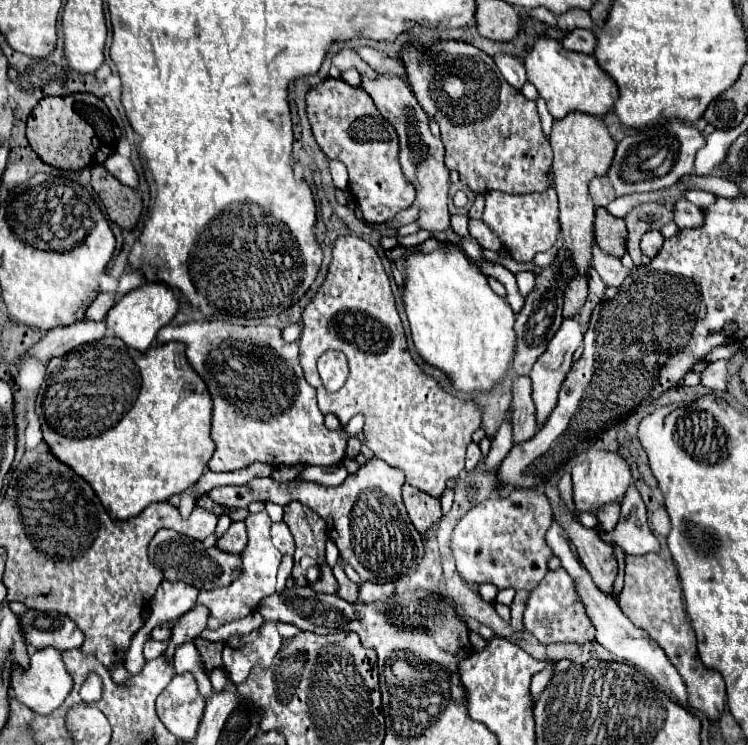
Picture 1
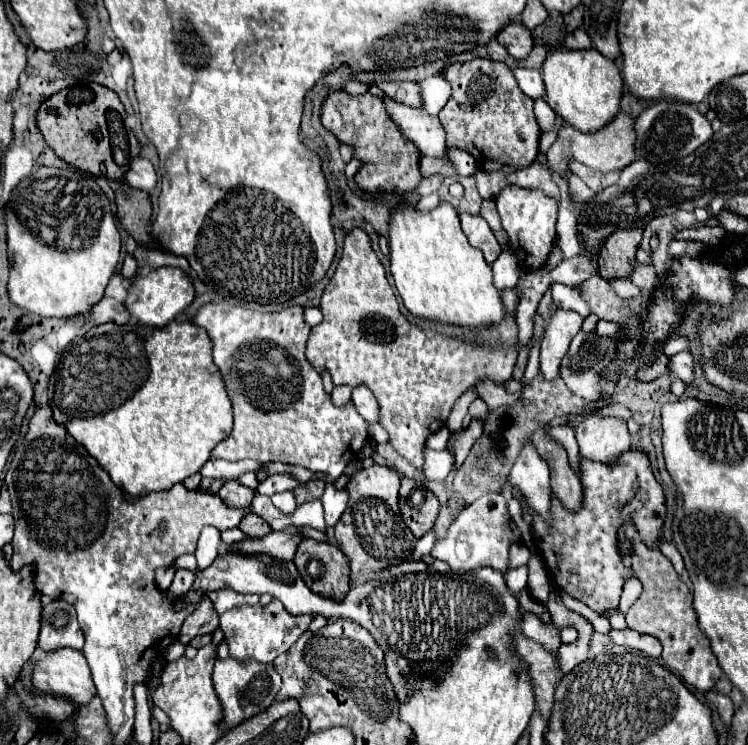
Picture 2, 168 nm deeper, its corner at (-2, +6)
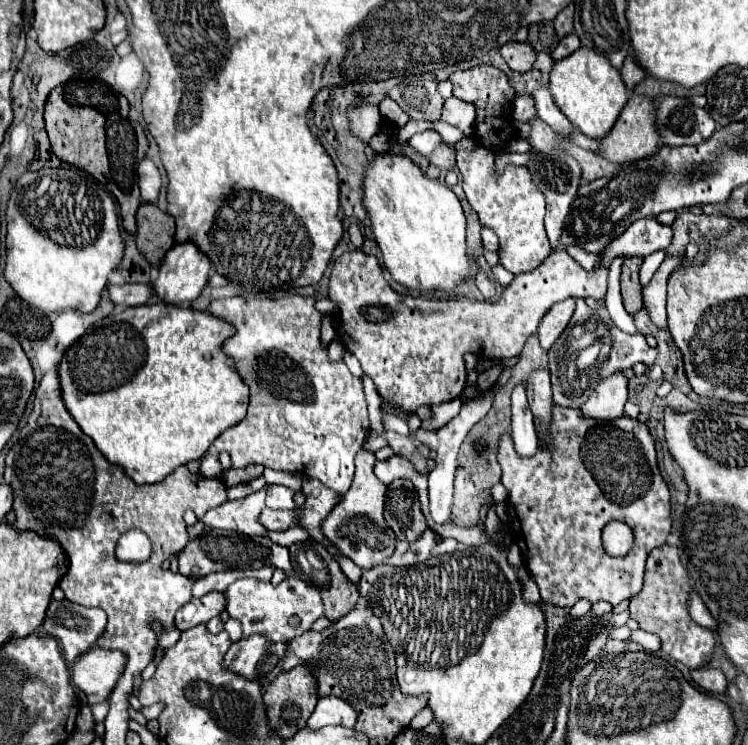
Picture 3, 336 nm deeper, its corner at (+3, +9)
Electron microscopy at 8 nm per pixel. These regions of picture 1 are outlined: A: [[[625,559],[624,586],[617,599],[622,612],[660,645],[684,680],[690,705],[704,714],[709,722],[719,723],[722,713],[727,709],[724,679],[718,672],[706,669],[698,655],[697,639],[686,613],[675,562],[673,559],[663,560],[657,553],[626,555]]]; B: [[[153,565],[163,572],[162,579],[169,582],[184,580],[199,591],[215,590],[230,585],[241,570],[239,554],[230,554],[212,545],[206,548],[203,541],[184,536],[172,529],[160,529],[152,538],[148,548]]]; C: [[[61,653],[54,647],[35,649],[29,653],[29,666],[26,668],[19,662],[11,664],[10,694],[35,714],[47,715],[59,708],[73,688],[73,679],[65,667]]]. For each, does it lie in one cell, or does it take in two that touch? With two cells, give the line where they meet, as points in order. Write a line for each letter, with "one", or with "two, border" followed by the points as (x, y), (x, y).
A: one
B: one
C: one

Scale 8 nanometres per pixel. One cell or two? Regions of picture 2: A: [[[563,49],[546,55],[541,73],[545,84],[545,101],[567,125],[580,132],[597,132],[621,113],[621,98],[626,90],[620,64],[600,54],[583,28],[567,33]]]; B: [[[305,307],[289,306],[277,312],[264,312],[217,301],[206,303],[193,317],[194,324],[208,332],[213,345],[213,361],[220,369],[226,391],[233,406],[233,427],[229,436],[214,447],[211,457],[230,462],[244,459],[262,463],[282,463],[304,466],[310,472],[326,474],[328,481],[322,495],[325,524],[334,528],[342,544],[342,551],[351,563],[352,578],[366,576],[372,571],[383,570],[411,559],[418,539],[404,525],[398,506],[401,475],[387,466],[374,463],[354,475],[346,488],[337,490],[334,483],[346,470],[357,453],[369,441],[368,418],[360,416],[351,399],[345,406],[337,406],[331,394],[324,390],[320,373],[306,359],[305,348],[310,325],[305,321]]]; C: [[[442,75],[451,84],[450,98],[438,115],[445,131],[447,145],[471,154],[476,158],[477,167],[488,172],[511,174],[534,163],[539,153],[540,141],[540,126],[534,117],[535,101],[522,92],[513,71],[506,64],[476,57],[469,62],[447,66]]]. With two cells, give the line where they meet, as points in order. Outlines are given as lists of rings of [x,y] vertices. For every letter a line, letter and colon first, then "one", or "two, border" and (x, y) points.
A: two, border (592, 47), (585, 49), (564, 48)
B: two, border (346, 488), (345, 490), (348, 493), (347, 504), (343, 514), (332, 526)
C: one

